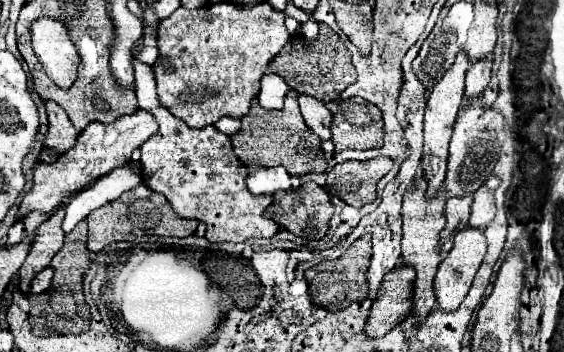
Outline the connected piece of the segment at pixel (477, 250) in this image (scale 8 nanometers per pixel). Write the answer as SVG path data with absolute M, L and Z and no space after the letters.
M466 228L454 236L454 246L442 262L466 262L466 272L470 272L472 284L484 254L486 254L486 238L482 236L482 230Z

